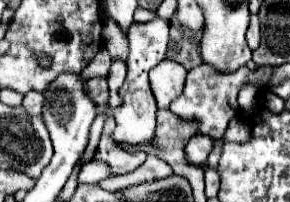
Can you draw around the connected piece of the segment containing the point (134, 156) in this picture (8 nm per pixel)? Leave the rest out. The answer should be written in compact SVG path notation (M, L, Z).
M107 134L101 136L101 142L99 142L99 148L93 156L93 160L99 160L99 162L105 162L111 170L111 174L125 174L125 172L131 172L135 170L137 166L141 166L145 162L147 154L145 152L139 152L139 150L123 150L123 148L113 148L113 142L111 138L107 138Z

